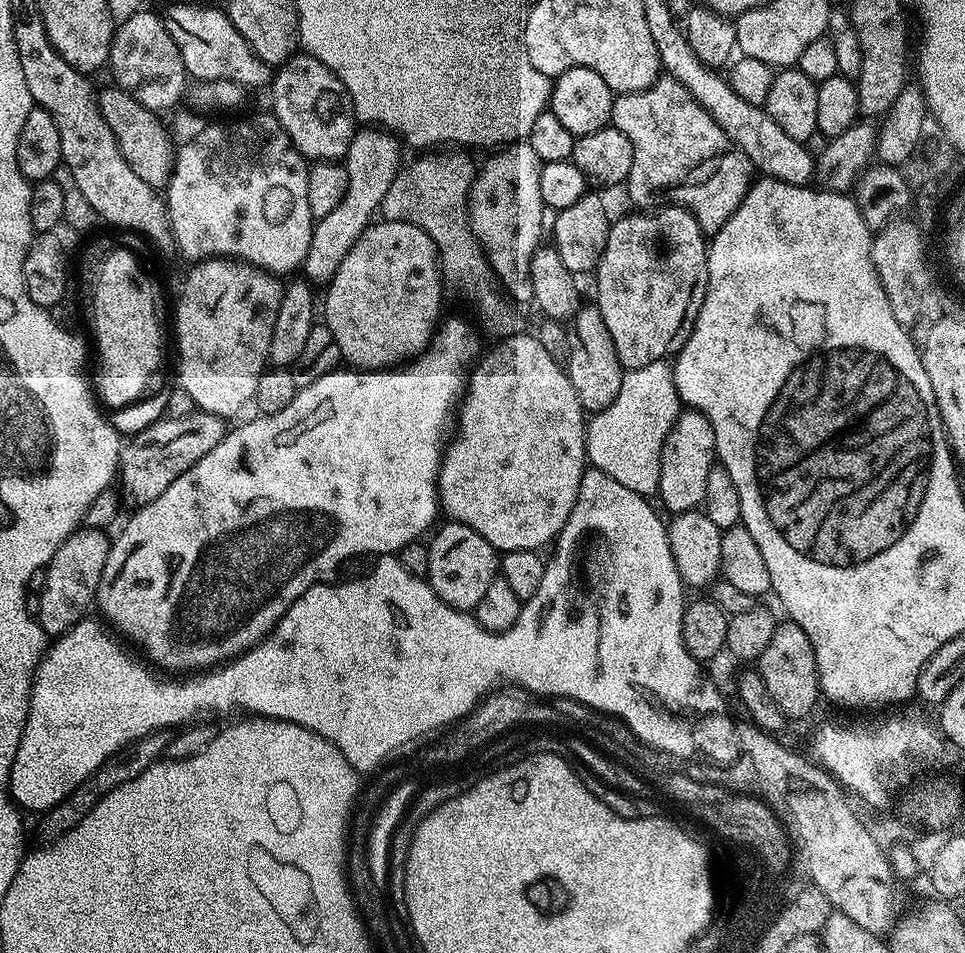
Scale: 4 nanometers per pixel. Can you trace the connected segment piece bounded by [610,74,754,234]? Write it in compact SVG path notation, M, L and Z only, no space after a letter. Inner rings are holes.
M661 75L652 85L641 92L625 92L612 101L611 127L622 130L634 146L634 166L626 181L628 196L640 210L652 210L657 206L686 208L700 223L705 234L715 234L726 226L730 214L738 210L742 198L754 183L752 163L742 154L742 150L729 138L722 126L673 76Z

